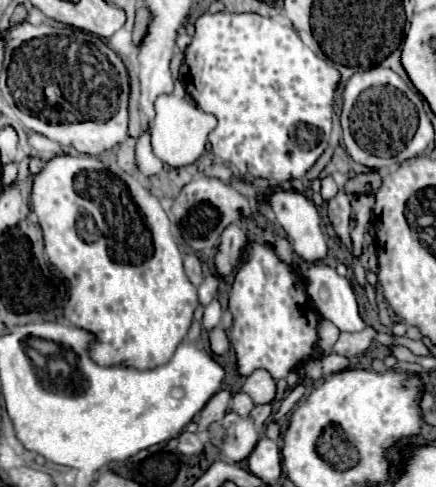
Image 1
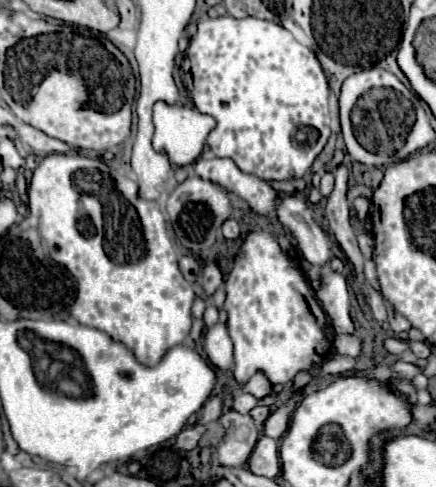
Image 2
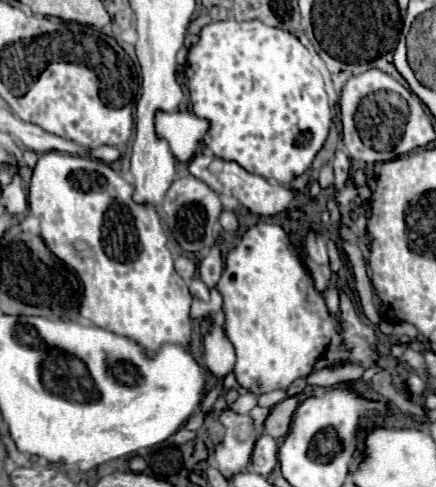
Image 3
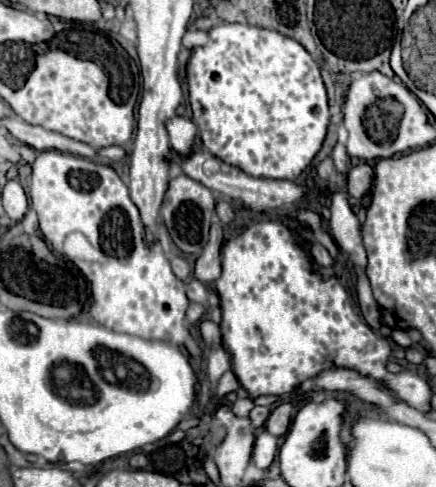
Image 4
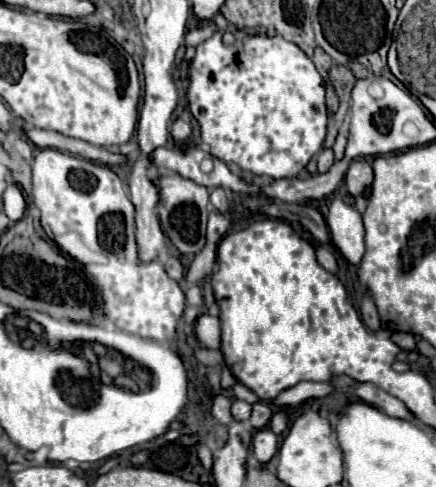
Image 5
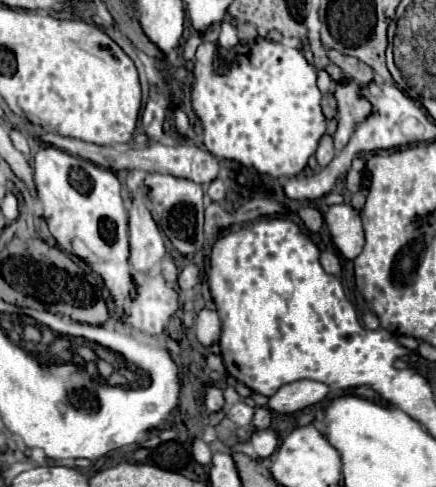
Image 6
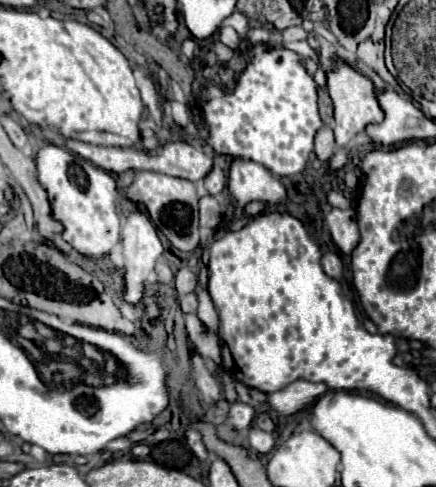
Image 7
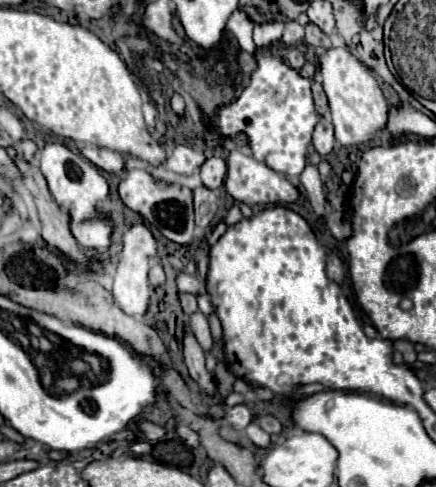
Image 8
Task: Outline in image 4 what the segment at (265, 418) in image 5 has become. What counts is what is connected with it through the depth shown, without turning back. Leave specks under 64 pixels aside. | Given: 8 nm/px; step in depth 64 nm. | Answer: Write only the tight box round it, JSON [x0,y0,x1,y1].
[250,406,270,430]

